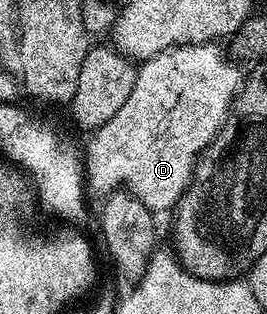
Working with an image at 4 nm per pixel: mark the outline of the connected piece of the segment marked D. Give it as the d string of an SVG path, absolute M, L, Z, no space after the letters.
M210 42L207 44L184 44L178 48L169 48L166 52L155 54L155 58L144 61L136 69L137 77L134 85L131 87L131 94L128 95L127 100L123 106L116 111L115 116L110 121L94 131L88 138L89 149L84 149L84 175L87 177L87 188L90 193L98 198L104 198L122 188L129 192L135 198L139 198L139 202L143 202L143 206L147 206L150 212L160 214L160 212L168 213L170 210L176 209L177 204L181 201L181 195L189 189L190 184L193 183L193 173L197 170L197 162L201 159L202 152L209 147L209 143L216 140L219 133L222 131L223 125L221 123L225 120L225 115L230 115L231 109L234 107L237 93L240 92L242 84L245 83L247 76L235 61L229 60L227 53L221 49L222 45L217 42Z

